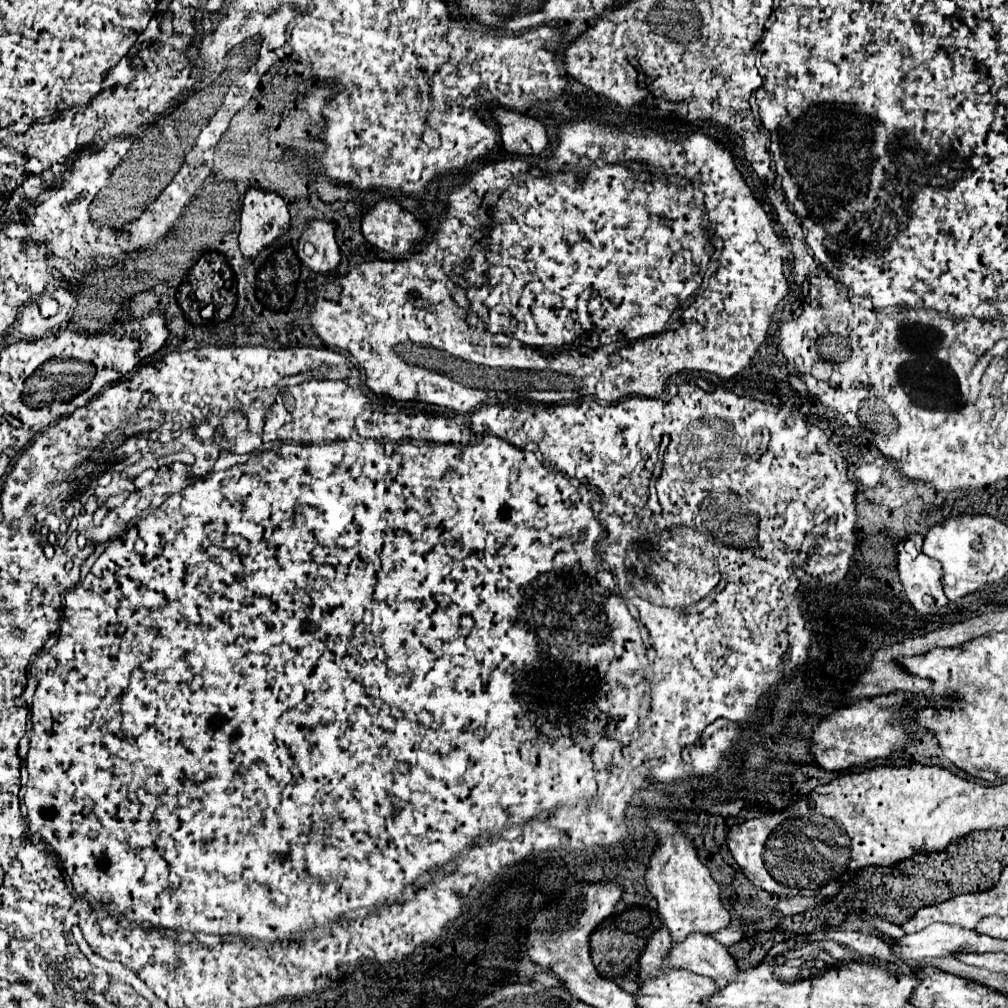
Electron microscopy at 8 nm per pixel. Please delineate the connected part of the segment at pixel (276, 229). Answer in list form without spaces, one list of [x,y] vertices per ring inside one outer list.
[[[250,186],[242,202],[240,224],[240,250],[252,260],[286,230],[286,202],[276,192],[264,192],[262,188]]]

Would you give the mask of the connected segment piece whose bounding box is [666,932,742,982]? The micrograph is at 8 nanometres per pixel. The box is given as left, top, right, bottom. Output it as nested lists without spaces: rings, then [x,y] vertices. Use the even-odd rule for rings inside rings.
[[[694,932],[680,944],[672,944],[666,958],[674,968],[684,968],[690,972],[694,970],[716,982],[732,982],[742,974],[726,946],[700,932]]]

